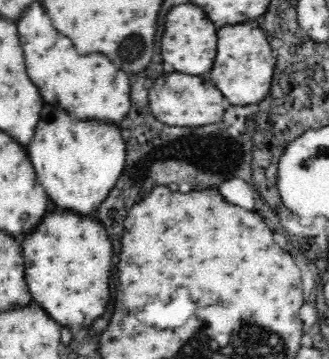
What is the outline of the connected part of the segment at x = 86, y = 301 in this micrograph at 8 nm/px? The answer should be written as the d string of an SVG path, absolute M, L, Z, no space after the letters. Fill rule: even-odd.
M60 210L58 214L48 212L42 218L42 224L36 228L36 232L26 236L22 250L26 260L26 282L30 294L60 326L92 326L92 322L106 312L106 306L110 302L108 282L112 268L112 244L100 222L96 222L94 218L82 218L72 211Z

